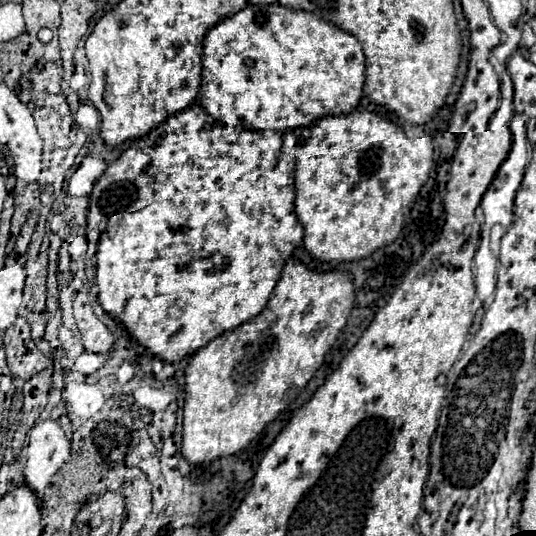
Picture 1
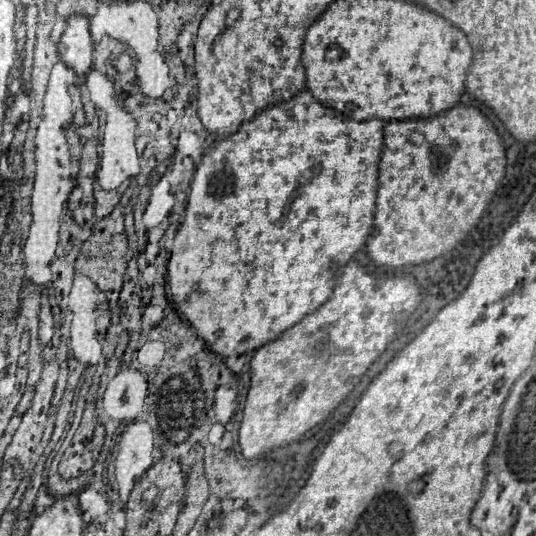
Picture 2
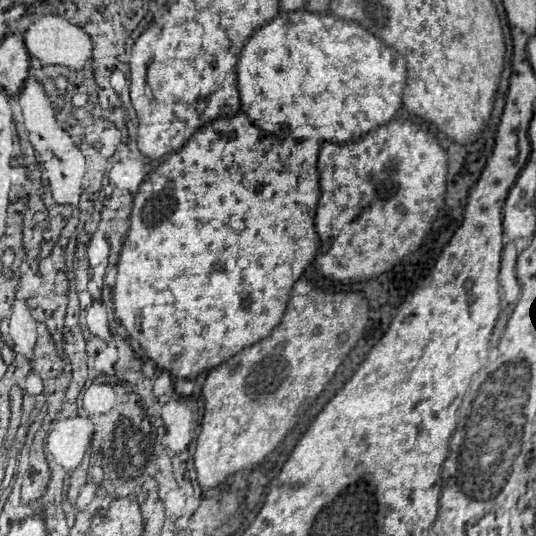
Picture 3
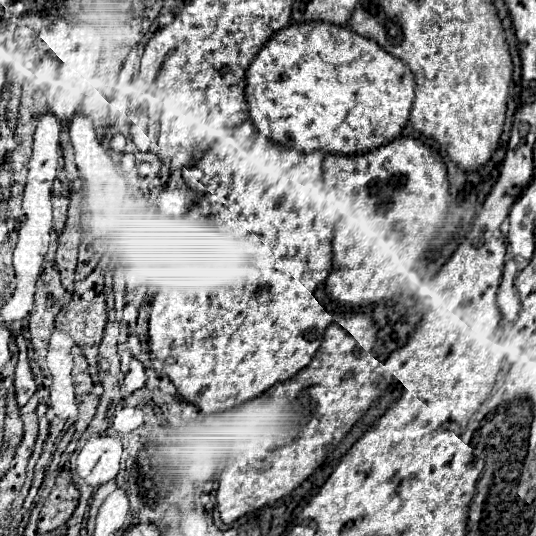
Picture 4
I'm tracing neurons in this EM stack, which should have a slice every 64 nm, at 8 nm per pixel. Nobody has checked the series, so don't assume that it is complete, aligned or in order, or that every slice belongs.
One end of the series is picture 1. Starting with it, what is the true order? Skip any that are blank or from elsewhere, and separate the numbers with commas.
1, 3, 4, 2

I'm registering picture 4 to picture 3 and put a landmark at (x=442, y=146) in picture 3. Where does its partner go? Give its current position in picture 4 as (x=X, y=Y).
(x=446, y=161)

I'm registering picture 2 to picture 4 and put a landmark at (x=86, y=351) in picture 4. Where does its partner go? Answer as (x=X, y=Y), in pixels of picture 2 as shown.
(x=107, y=290)

